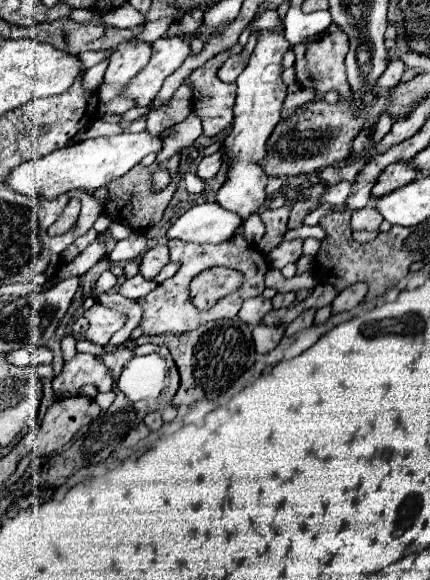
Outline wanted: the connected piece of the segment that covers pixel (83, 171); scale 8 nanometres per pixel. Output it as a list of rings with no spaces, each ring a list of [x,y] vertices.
[[[122,132],[110,138],[94,138],[94,140],[84,140],[72,146],[64,146],[48,156],[28,160],[16,170],[10,172],[10,176],[4,180],[8,188],[12,188],[18,194],[24,194],[28,198],[46,198],[46,200],[56,200],[58,196],[70,192],[70,190],[86,190],[94,194],[98,188],[110,184],[112,180],[124,176],[130,172],[146,154],[150,152],[160,152],[162,142],[158,136],[150,136],[148,132]]]

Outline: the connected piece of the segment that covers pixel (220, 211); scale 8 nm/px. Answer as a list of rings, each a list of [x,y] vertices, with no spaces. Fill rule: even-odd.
[[[196,204],[188,212],[184,212],[168,230],[168,238],[178,238],[186,242],[224,242],[228,236],[242,226],[238,214],[228,212],[220,204]]]

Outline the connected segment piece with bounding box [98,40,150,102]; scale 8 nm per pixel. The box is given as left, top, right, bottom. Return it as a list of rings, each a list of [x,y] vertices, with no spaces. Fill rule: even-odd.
[[[124,40],[110,56],[110,66],[104,74],[104,80],[98,90],[102,102],[120,96],[122,88],[148,64],[150,44],[138,40]]]

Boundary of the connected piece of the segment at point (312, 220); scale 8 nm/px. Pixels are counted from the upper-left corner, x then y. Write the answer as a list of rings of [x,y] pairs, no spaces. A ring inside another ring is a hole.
[[[323,204],[322,206],[318,207],[313,212],[309,213],[305,219],[303,224],[307,226],[314,226],[319,223],[319,220],[322,216],[326,215],[328,212],[332,211],[333,206],[330,204]]]

